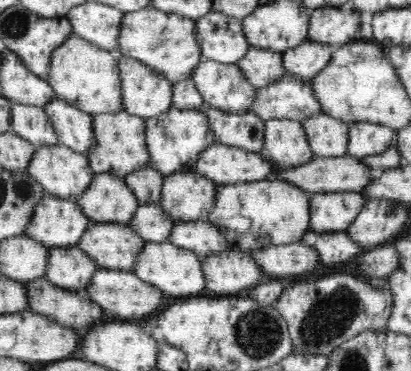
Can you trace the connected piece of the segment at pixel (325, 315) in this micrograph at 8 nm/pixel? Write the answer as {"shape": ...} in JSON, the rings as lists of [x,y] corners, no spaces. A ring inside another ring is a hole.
{"shape":[[[339,274],[339,276],[321,278],[317,282],[301,282],[301,284],[286,286],[273,306],[287,321],[295,353],[330,355],[334,348],[355,335],[360,335],[363,331],[387,331],[387,319],[392,311],[392,298],[391,290],[373,288],[368,280],[363,280],[361,276],[353,278],[353,276]]]}

